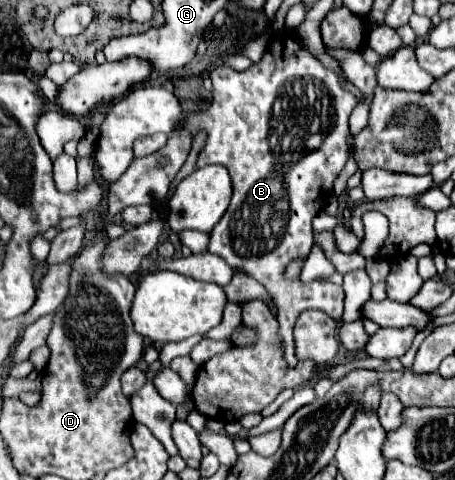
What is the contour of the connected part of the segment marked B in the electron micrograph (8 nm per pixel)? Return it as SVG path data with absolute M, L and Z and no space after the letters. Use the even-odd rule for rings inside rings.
M281 32L281 40L273 40L269 50L263 54L261 62L259 64L253 64L251 68L239 72L239 70L233 70L229 66L217 66L213 72L211 72L211 80L213 80L213 102L207 106L207 108L201 108L197 110L195 114L191 114L185 122L185 128L195 134L199 128L207 130L207 144L203 148L203 152L199 154L197 158L197 166L205 166L205 164L223 164L229 174L231 174L231 180L233 180L233 198L231 198L231 204L227 208L227 212L223 214L221 222L217 222L217 226L209 232L209 246L207 250L213 252L213 254L219 254L227 264L231 264L235 270L243 270L245 274L253 276L257 282L261 282L267 292L271 294L271 298L275 300L277 308L279 308L279 316L277 316L277 322L279 322L279 338L281 338L281 346L283 346L283 358L285 362L289 362L289 366L297 366L297 358L291 356L291 348L293 348L293 326L295 326L295 320L299 318L299 314L303 310L321 310L325 314L329 314L333 320L341 320L341 314L343 314L343 290L341 286L333 286L329 282L311 282L309 286L301 284L301 282L285 282L283 280L283 268L287 266L287 262L295 256L307 256L313 248L313 226L311 226L311 220L317 216L317 212L327 204L327 200L331 198L331 192L333 192L333 182L335 178L339 176L341 168L345 166L347 158L349 158L349 146L347 146L347 136L349 136L349 114L351 110L355 108L357 100L353 94L345 92L341 86L339 86L339 78L337 74L333 74L331 70L323 68L321 62L317 58L313 58L299 42L293 34L287 34L287 32Z

